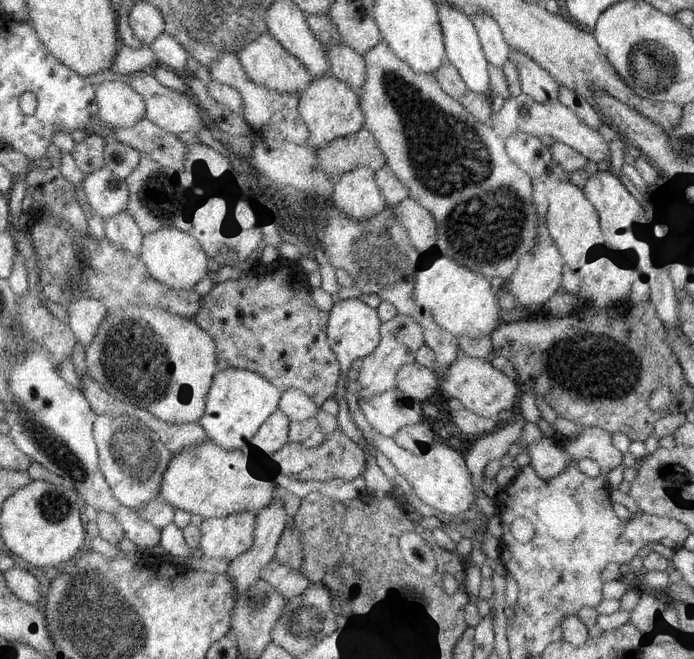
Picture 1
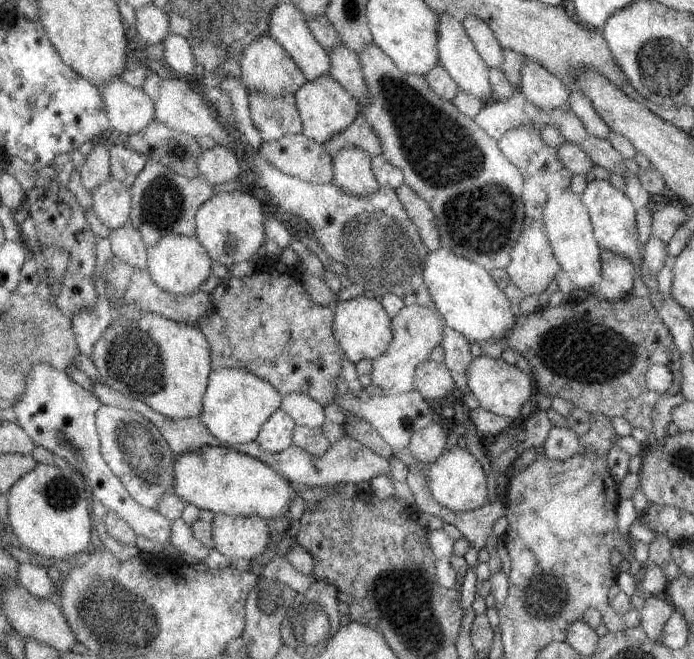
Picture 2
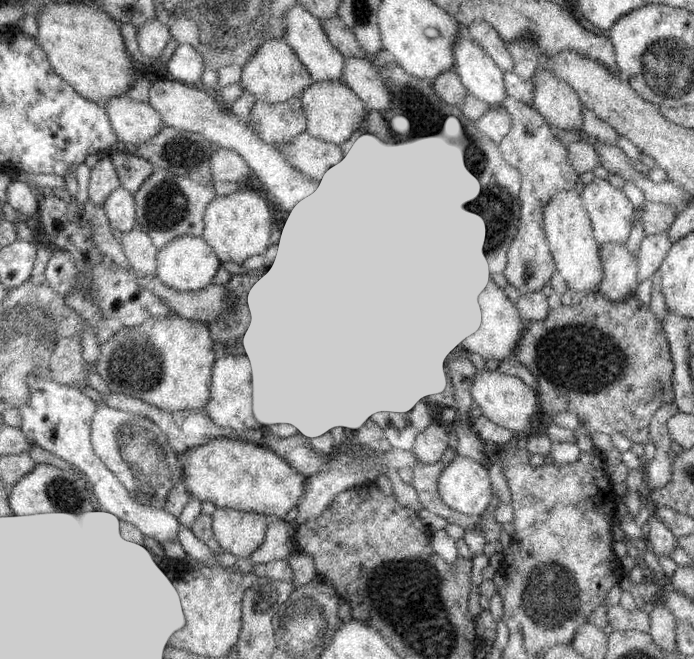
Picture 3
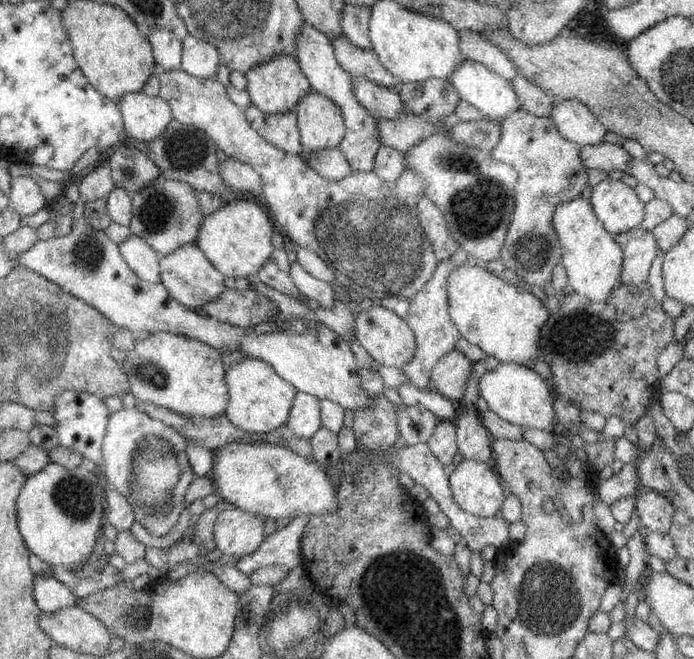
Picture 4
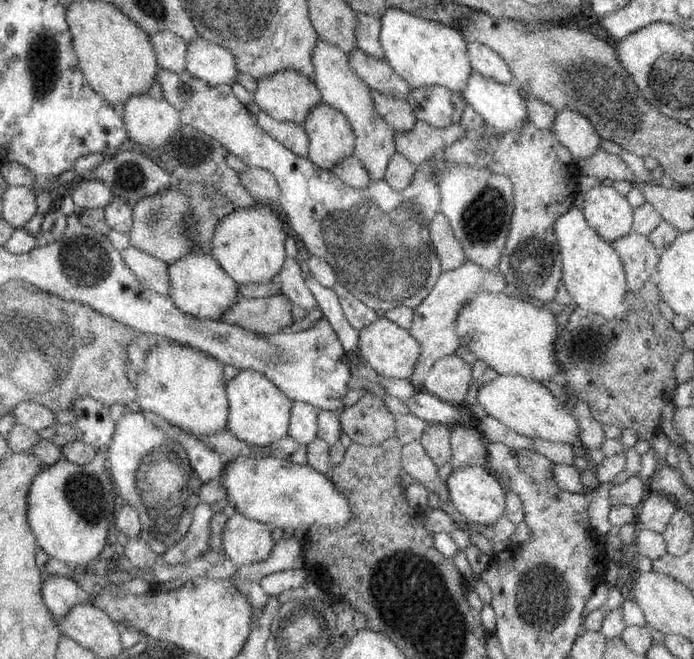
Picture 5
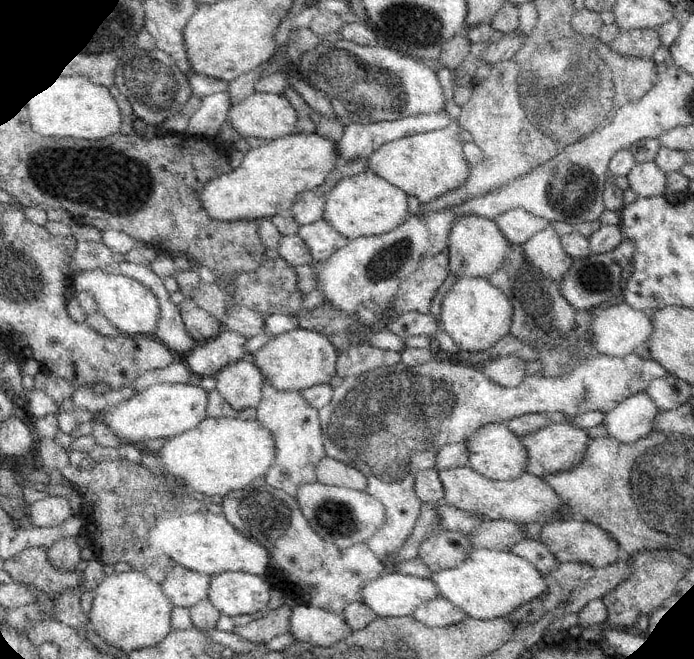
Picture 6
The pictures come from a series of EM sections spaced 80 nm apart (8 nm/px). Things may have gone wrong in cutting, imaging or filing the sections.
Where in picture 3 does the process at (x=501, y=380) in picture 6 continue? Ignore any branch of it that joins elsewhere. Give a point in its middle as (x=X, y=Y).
(x=226, y=166)

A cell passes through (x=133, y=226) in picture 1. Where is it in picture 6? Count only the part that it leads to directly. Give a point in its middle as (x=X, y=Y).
(x=517, y=225)

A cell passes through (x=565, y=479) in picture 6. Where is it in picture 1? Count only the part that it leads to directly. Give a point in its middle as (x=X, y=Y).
(x=212, y=1)

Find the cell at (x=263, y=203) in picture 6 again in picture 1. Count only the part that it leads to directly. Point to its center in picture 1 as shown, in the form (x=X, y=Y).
(x=198, y=479)

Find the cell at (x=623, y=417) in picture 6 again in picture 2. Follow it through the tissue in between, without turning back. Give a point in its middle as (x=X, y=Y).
(x=177, y=56)

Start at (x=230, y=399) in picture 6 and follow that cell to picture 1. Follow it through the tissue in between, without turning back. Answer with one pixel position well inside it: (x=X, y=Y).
(x=418, y=383)

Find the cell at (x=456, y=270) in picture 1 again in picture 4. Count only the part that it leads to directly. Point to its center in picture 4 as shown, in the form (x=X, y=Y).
(x=504, y=321)

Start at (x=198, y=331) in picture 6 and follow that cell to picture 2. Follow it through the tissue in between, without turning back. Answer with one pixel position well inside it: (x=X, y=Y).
(x=427, y=446)

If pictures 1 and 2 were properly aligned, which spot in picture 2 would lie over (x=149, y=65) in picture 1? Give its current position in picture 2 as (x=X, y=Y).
(x=150, y=64)

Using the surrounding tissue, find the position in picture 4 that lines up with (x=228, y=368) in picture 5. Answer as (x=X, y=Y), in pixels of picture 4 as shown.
(x=227, y=359)

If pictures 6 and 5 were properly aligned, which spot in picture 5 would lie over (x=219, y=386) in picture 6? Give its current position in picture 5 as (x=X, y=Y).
(x=469, y=390)

